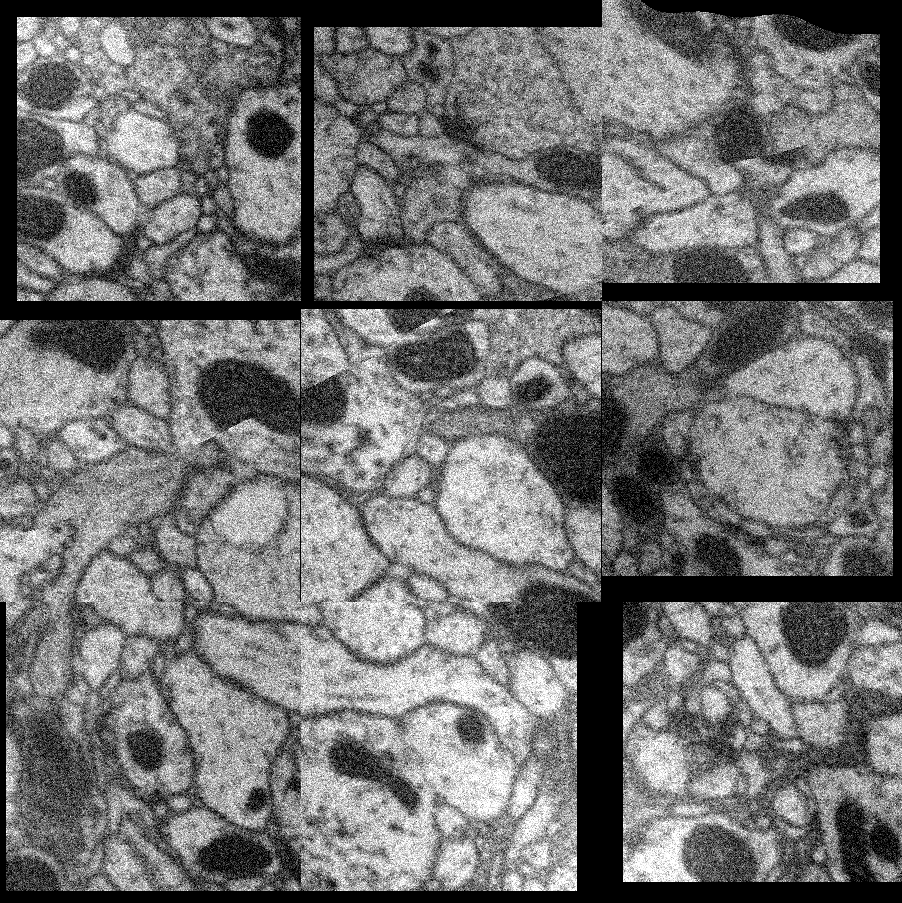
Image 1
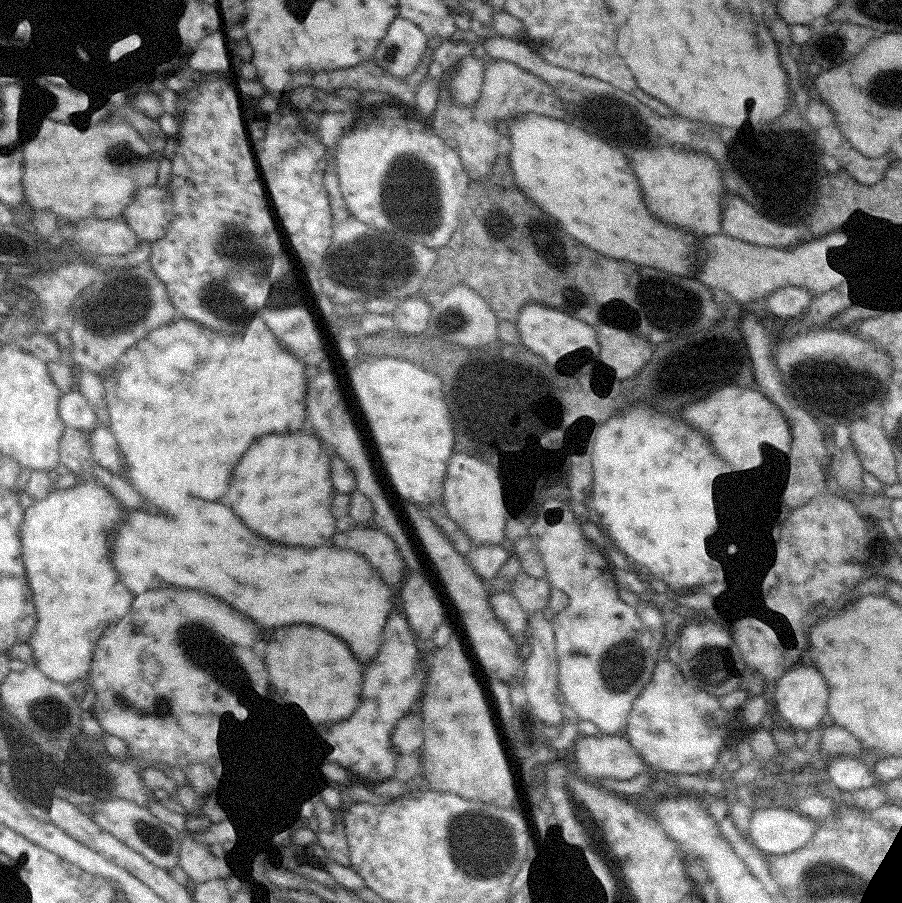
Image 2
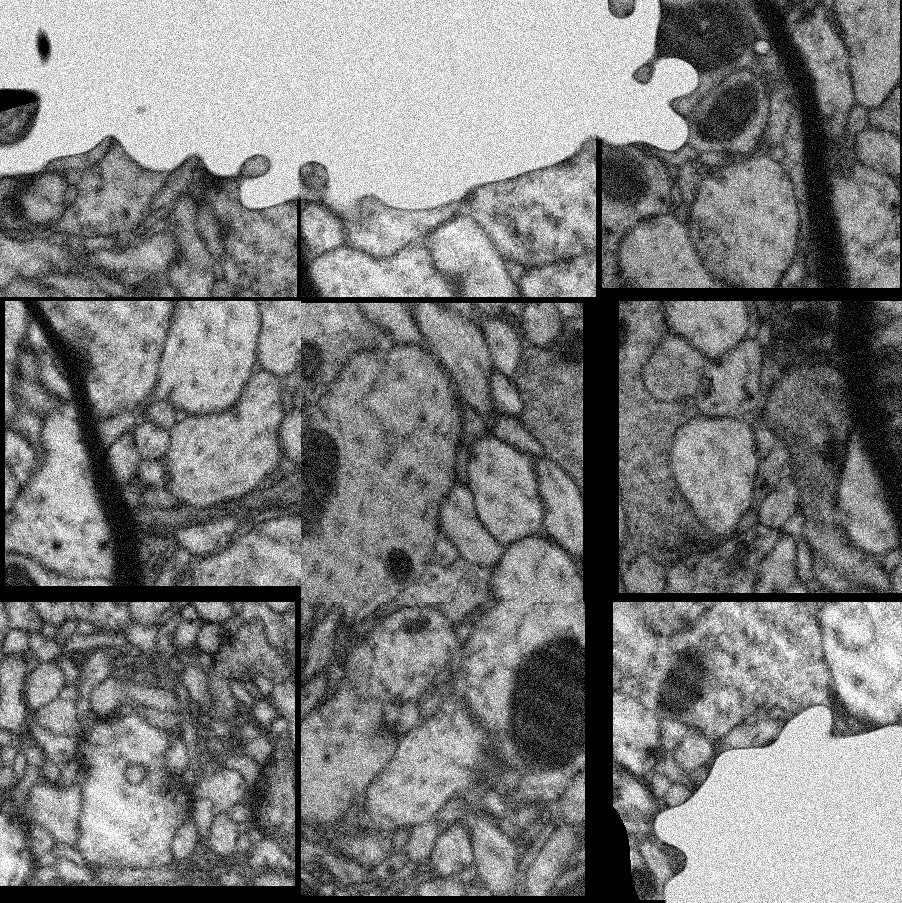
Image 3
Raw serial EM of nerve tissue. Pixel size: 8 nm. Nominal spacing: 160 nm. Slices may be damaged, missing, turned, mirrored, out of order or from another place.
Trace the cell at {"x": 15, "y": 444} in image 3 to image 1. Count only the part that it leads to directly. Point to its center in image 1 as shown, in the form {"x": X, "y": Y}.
{"x": 141, "y": 430}

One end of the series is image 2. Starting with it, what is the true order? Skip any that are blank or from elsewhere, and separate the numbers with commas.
2, 1, 3

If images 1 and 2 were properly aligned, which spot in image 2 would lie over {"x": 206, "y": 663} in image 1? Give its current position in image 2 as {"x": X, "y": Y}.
{"x": 61, "y": 525}

